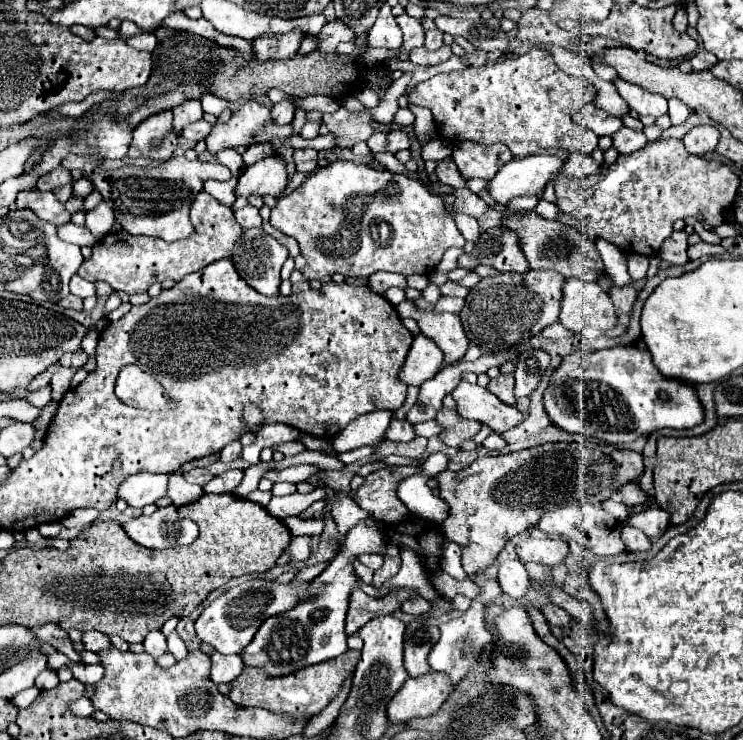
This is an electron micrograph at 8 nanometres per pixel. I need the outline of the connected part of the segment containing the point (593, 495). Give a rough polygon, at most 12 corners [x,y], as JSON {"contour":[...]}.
{"contour":[[593,441],[435,475],[473,577],[543,511],[601,503],[639,453]]}

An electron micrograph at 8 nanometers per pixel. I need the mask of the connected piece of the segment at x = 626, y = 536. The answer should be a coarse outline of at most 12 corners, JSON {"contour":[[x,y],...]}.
{"contour":[[623,527],[627,551],[649,551],[651,541],[635,527]]}

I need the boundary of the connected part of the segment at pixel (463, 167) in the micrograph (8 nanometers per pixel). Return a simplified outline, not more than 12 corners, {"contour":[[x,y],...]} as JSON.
{"contour":[[463,141],[453,161],[465,179],[495,177],[513,155],[503,143]]}

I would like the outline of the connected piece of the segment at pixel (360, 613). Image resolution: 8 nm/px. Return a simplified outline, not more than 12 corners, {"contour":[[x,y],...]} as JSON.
{"contour":[[355,589],[349,599],[347,635],[357,633],[367,621],[389,615],[413,593],[399,593],[371,599]]}

